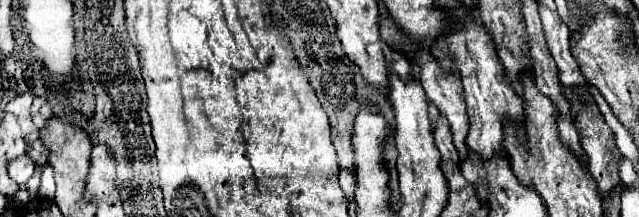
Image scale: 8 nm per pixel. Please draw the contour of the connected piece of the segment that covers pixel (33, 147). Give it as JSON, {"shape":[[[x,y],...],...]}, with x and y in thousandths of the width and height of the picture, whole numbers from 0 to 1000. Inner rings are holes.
{"shape":[[[44,631],[41,659],[44,659],[44,714],[56,742],[56,760],[72,751],[72,733],[75,733],[75,687],[69,677],[69,659],[63,659],[59,631]]]}

